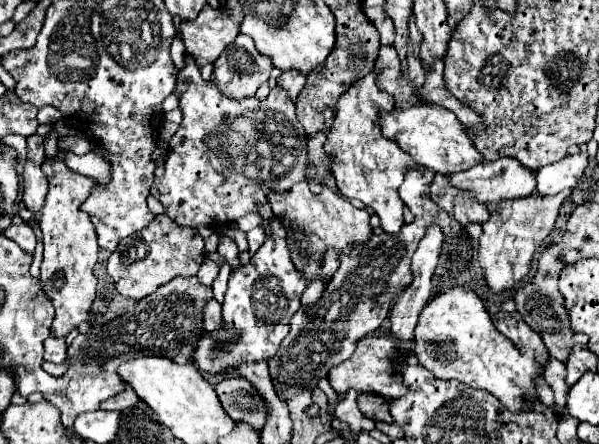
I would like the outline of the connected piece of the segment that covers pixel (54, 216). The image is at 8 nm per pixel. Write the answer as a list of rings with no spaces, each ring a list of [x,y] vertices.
[[[58,151],[54,159],[44,161],[44,173],[50,179],[50,191],[40,221],[44,233],[44,261],[40,277],[44,293],[52,299],[56,309],[56,317],[52,321],[52,333],[56,337],[66,337],[80,323],[88,321],[88,309],[96,295],[96,277],[92,273],[92,267],[98,259],[98,243],[92,217],[80,209],[80,205],[88,199],[98,183],[94,177],[72,171],[64,161],[66,153],[68,151]]]

